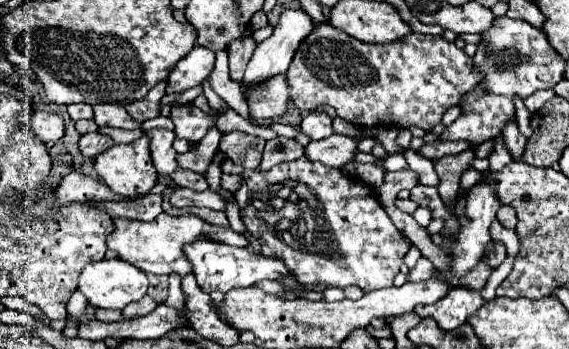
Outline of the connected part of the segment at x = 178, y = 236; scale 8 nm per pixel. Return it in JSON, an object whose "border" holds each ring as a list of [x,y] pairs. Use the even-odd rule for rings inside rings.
{"border":[[[162,212],[156,216],[152,222],[138,222],[138,220],[128,220],[128,218],[114,218],[116,230],[108,236],[108,248],[118,252],[118,256],[136,268],[152,274],[178,274],[186,276],[192,272],[192,266],[188,264],[188,258],[184,256],[184,244],[192,244],[200,238],[208,238],[220,244],[230,244],[230,246],[240,246],[248,248],[250,242],[244,234],[236,234],[232,228],[222,228],[204,222],[196,214],[184,214],[184,216],[170,216]]]}

